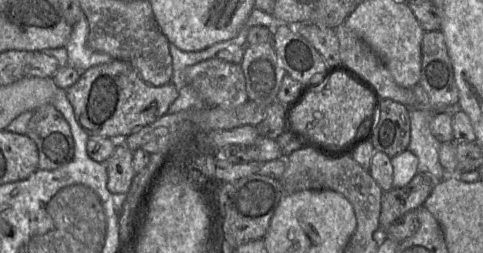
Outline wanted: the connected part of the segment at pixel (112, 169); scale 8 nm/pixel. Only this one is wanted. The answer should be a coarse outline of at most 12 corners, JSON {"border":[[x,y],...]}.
{"border":[[118,143],[107,160],[108,190],[123,197],[135,171],[133,151]]}

